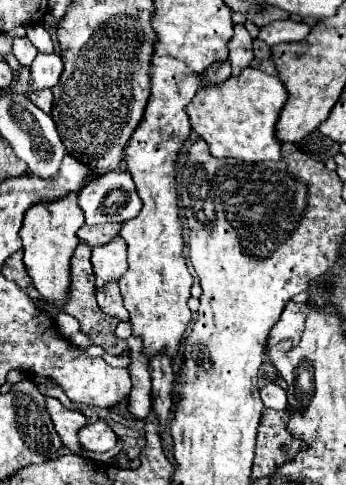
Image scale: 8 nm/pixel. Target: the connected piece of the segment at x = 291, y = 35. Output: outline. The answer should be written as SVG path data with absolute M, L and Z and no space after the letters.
M284 20L284 22L272 22L264 28L260 28L258 38L264 40L266 44L274 46L280 42L300 42L300 38L306 38L308 32L310 32L310 28L304 22Z

